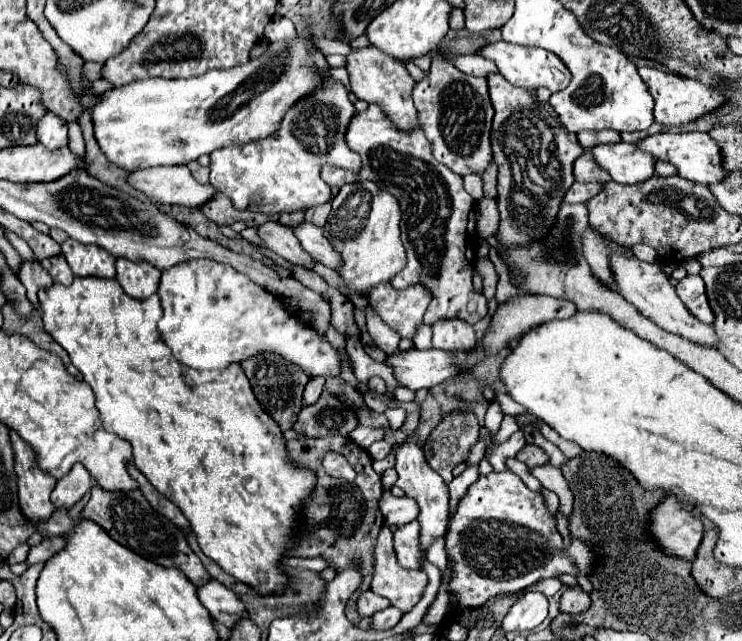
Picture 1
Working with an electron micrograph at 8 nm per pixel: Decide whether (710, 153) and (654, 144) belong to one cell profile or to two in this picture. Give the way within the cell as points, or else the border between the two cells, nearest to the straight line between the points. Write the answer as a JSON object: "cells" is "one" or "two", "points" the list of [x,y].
{"cells":"one","points":[[673,137],[664,145],[657,150]]}

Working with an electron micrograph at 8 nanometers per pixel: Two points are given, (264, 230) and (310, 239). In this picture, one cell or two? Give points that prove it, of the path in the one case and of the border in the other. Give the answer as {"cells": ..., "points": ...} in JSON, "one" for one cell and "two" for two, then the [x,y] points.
{"cells":"two","points":[[292,228],[293,233],[301,242],[303,249],[306,251],[306,254],[309,254],[311,257],[313,257],[313,259],[315,259],[316,262]]}

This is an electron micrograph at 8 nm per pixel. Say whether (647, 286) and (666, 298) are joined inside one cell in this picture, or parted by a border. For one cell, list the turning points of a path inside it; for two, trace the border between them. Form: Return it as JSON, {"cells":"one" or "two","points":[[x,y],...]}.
{"cells":"one","points":[[654,298]]}

